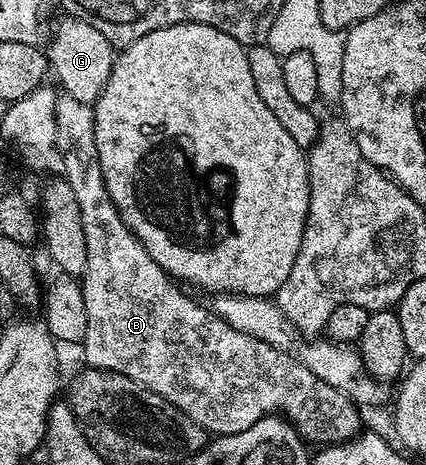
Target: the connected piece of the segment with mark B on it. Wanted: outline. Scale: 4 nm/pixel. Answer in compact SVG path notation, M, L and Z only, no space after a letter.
M66 95L58 96L57 106L55 107L55 123L57 124L55 149L59 154L59 161L61 157L62 163L65 164L65 170L63 170L65 181L71 183L71 191L75 195L75 200L79 203L79 216L83 219L83 236L85 242L87 242L87 265L84 273L79 278L81 290L83 291L83 303L87 303L87 331L85 332L85 340L83 342L83 348L85 348L84 364L90 369L110 369L119 375L127 375L127 379L135 379L135 383L155 391L155 395L163 395L172 405L183 410L200 429L204 429L206 434L209 435L226 437L232 433L247 431L247 427L259 423L259 419L280 414L282 411L284 416L295 426L297 434L306 442L312 443L314 441L314 446L317 447L337 445L340 441L349 441L352 437L362 432L362 410L351 399L347 399L347 395L335 391L335 387L331 387L331 383L323 383L323 379L311 375L311 371L307 371L307 367L303 367L296 356L290 355L286 350L276 349L273 345L263 343L243 331L237 331L235 327L228 325L219 314L214 313L212 308L205 306L204 309L199 302L192 301L181 290L184 288L180 284L174 283L169 274L164 273L159 267L159 263L155 263L155 259L151 259L151 255L147 255L141 240L135 237L133 232L126 227L124 219L119 215L119 211L115 207L115 203L105 186L103 171L99 167L99 151L95 147L95 115L93 114L93 105L79 103L79 99L73 99Z

